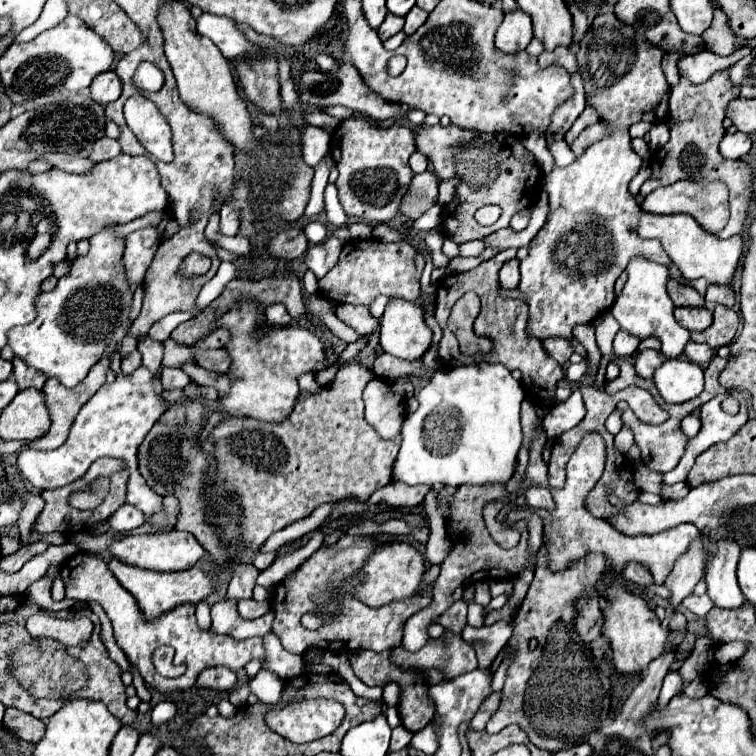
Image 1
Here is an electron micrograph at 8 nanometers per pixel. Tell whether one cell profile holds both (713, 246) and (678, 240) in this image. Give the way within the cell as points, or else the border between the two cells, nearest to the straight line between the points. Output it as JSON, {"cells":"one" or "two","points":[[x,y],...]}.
{"cells":"one","points":[[695,246]]}

